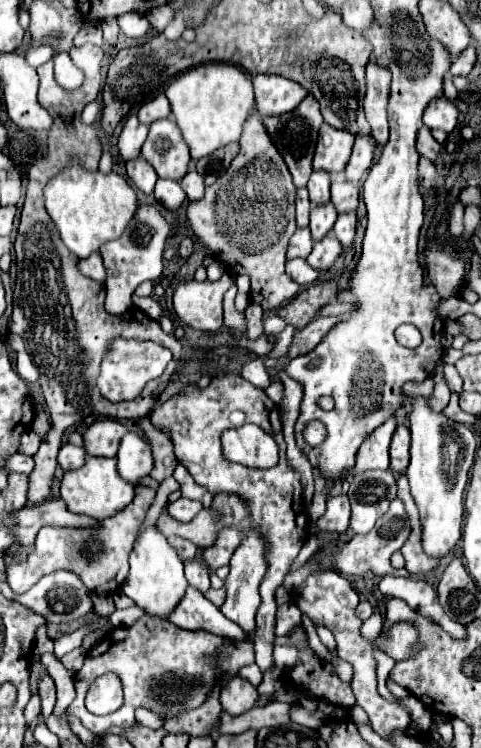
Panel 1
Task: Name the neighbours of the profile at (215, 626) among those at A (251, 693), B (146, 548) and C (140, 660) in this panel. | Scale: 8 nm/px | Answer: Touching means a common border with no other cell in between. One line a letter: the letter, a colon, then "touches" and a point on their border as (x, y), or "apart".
A: apart
B: touches (178, 602)
C: touches (205, 631)

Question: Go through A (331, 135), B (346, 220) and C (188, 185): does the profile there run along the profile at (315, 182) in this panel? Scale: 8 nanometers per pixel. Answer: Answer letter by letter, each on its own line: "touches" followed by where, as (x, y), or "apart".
A: touches (325, 170)
B: apart
C: apart

